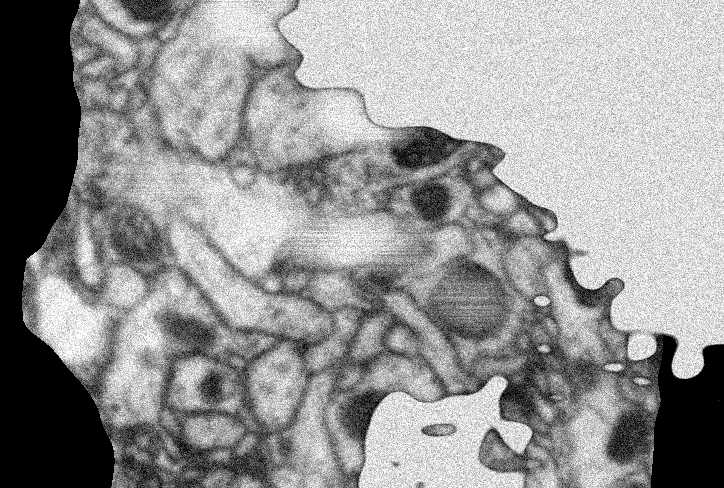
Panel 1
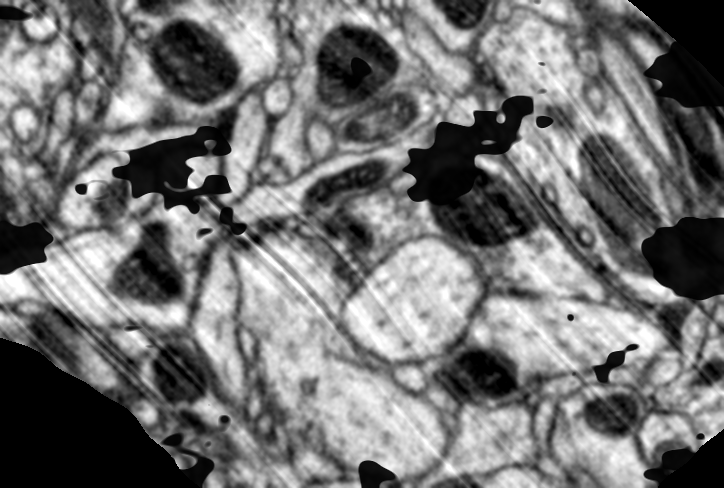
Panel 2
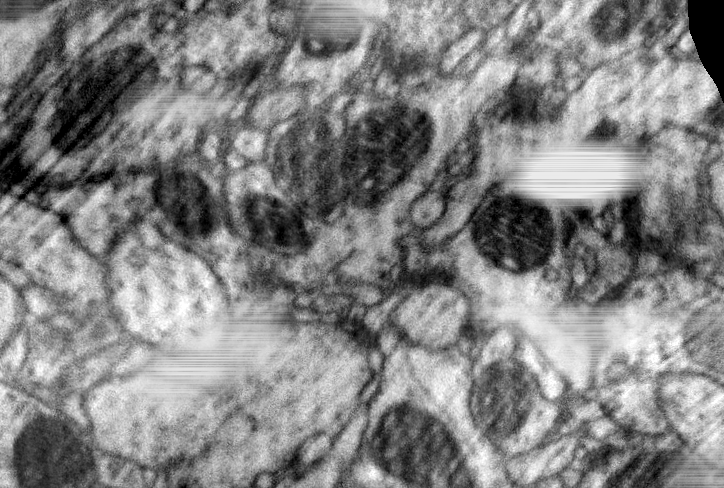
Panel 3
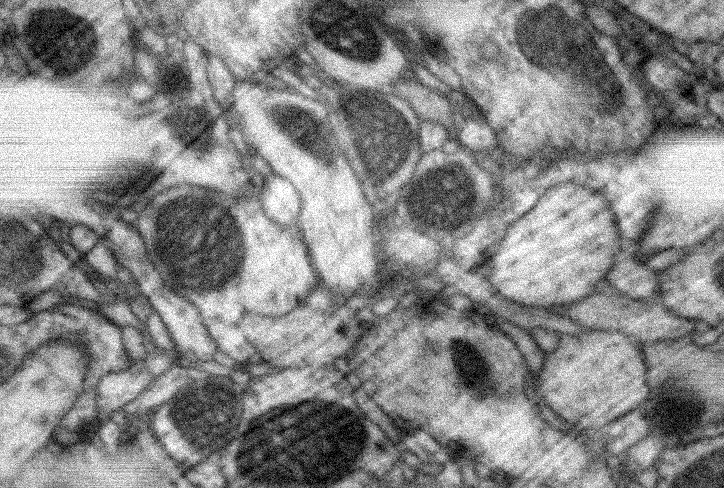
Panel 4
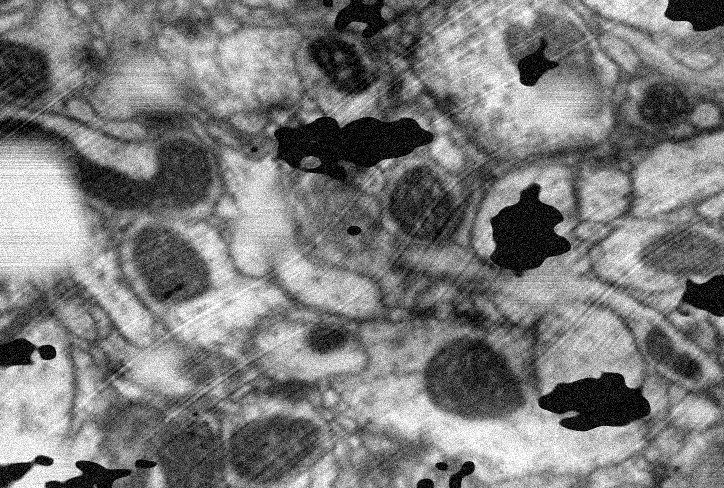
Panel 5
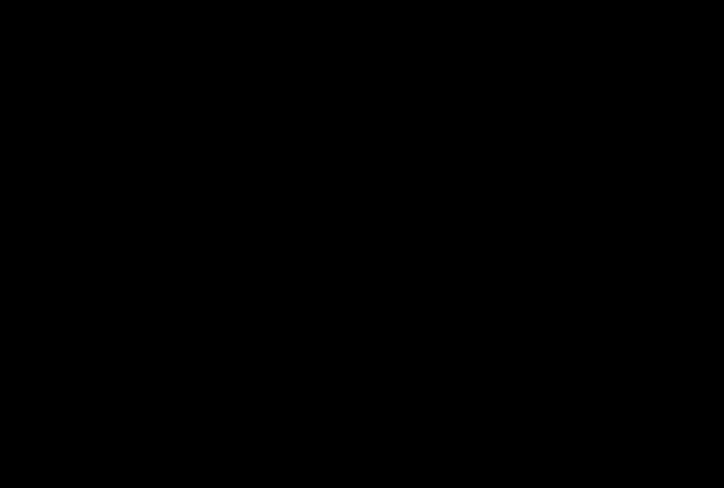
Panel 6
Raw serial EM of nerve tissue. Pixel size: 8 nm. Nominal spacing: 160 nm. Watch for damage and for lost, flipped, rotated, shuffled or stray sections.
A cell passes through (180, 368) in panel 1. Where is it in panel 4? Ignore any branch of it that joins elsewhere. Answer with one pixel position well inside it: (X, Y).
(183, 322)

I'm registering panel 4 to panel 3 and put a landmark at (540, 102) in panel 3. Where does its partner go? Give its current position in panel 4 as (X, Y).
(137, 113)

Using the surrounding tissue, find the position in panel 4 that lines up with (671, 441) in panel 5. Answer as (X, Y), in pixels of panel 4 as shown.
(661, 450)

